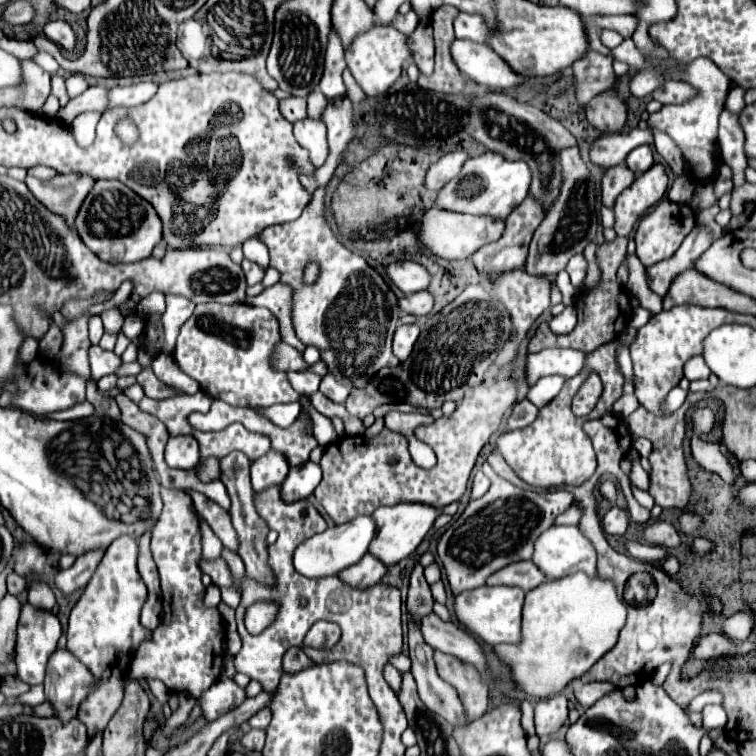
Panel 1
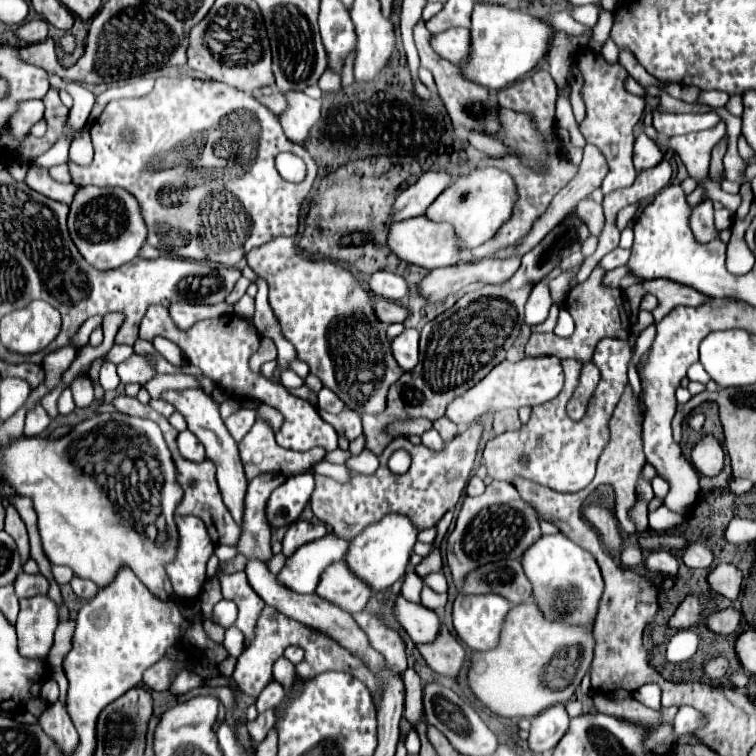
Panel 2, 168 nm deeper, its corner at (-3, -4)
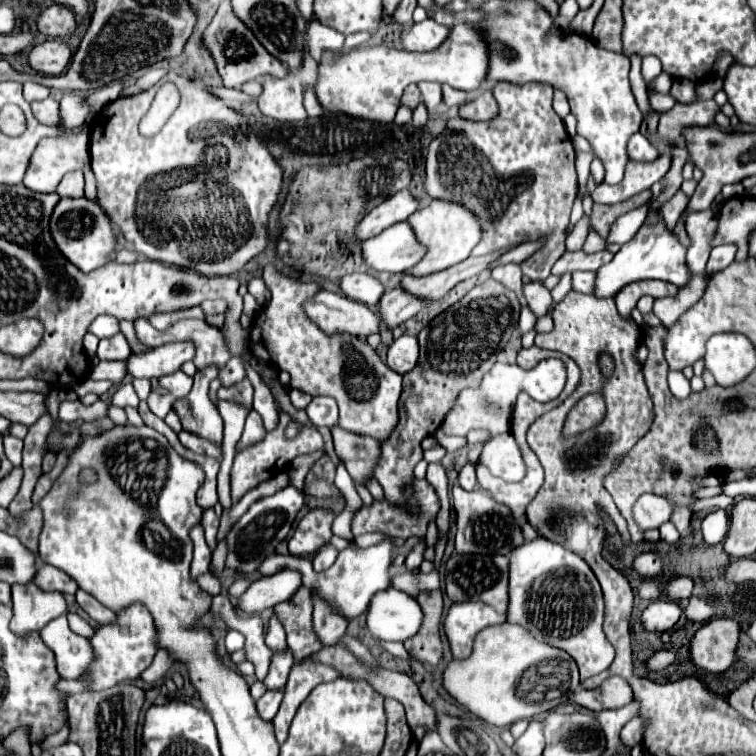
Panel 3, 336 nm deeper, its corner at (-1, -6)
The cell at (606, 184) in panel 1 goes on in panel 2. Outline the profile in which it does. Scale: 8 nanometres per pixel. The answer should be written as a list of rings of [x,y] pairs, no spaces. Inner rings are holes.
[[[581,49],[575,57],[575,63],[579,65],[579,69],[585,77],[583,99],[585,99],[585,105],[587,105],[587,115],[579,123],[579,131],[583,133],[585,141],[597,145],[609,161],[609,173],[601,183],[603,195],[609,195],[611,191],[631,187],[633,181],[637,179],[637,171],[635,171],[633,161],[631,161],[633,143],[635,143],[633,127],[641,119],[641,113],[645,109],[645,99],[625,91],[623,81],[627,77],[627,71],[619,63],[609,65],[601,55],[597,55],[589,49]]]

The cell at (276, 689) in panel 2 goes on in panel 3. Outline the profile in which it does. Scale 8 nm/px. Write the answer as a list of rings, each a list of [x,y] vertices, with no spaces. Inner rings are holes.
[[[287,647],[285,653],[281,653],[281,655],[273,651],[271,665],[269,665],[269,673],[267,673],[267,677],[265,677],[267,689],[273,689],[273,691],[275,691],[275,689],[283,689],[285,683],[287,683],[287,675],[289,675],[293,663],[295,663],[295,659],[293,659],[293,653],[291,653],[289,647]]]

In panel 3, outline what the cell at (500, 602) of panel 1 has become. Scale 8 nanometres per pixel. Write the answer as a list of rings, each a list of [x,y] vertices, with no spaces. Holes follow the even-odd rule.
[[[453,603],[443,625],[453,659],[467,659],[473,651],[475,635],[485,627],[499,625],[501,621],[505,621],[505,615],[485,603]]]

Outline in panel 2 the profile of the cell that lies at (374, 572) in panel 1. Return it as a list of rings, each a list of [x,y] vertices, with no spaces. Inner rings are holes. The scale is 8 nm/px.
[[[333,563],[323,573],[317,587],[317,595],[339,605],[343,611],[355,613],[367,605],[369,597],[373,595],[373,589],[365,585],[365,581],[359,579],[347,565]]]

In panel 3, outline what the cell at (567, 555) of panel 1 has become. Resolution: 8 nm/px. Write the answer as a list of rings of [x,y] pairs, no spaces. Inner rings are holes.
[[[537,537],[529,543],[519,545],[509,553],[509,609],[507,609],[507,621],[523,625],[537,637],[539,641],[545,641],[549,645],[555,645],[557,649],[567,651],[575,663],[579,665],[581,679],[587,679],[591,675],[601,673],[607,669],[615,657],[615,651],[611,643],[607,641],[601,625],[603,625],[603,593],[599,587],[597,577],[589,569],[589,565],[575,553],[563,549],[561,545],[547,541],[543,537]]]

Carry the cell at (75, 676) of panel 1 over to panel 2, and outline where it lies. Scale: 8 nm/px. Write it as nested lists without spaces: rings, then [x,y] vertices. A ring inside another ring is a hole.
[[[59,699],[53,701],[45,711],[43,715],[39,717],[39,723],[41,727],[47,731],[47,735],[51,735],[67,755],[73,753],[79,737],[77,737],[77,731],[71,723],[71,717],[67,713],[67,707],[65,703],[61,703]]]

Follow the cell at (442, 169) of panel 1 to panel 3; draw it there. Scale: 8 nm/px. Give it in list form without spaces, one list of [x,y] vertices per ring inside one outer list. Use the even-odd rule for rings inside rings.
[[[403,189],[397,195],[393,195],[391,199],[387,199],[385,203],[377,205],[373,211],[369,211],[363,217],[363,221],[359,221],[359,225],[355,229],[355,237],[357,237],[357,241],[365,241],[369,237],[375,237],[383,229],[387,229],[389,225],[395,225],[399,221],[407,221],[407,217],[411,213],[415,213],[417,209],[419,209],[419,203],[411,197],[409,189]]]

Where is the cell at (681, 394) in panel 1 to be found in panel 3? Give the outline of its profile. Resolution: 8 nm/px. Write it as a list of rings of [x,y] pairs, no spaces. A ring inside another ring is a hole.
[[[669,371],[669,389],[679,399],[689,397],[691,387],[689,387],[689,379],[683,375],[683,371]]]

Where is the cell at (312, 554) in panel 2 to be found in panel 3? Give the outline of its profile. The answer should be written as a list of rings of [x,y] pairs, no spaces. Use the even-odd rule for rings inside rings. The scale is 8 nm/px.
[[[279,571],[269,577],[261,577],[249,585],[249,589],[237,599],[237,609],[245,615],[255,615],[265,609],[273,609],[281,601],[289,601],[301,587],[299,571]]]

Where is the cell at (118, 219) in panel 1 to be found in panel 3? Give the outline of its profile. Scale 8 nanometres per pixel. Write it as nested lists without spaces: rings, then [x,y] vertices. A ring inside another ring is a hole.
[[[63,197],[57,203],[57,209],[53,209],[53,217],[51,217],[51,237],[57,245],[57,249],[61,249],[61,255],[85,273],[113,261],[117,235],[111,227],[111,221],[97,203],[93,203],[85,197],[81,197],[81,199]]]

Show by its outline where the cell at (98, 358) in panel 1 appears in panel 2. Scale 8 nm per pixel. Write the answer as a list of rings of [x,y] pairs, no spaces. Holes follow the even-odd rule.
[[[135,353],[133,357],[129,357],[127,361],[117,365],[117,375],[119,375],[121,383],[139,383],[139,385],[143,385],[145,381],[155,377],[155,371],[153,371],[147,357],[141,357],[141,355]]]

